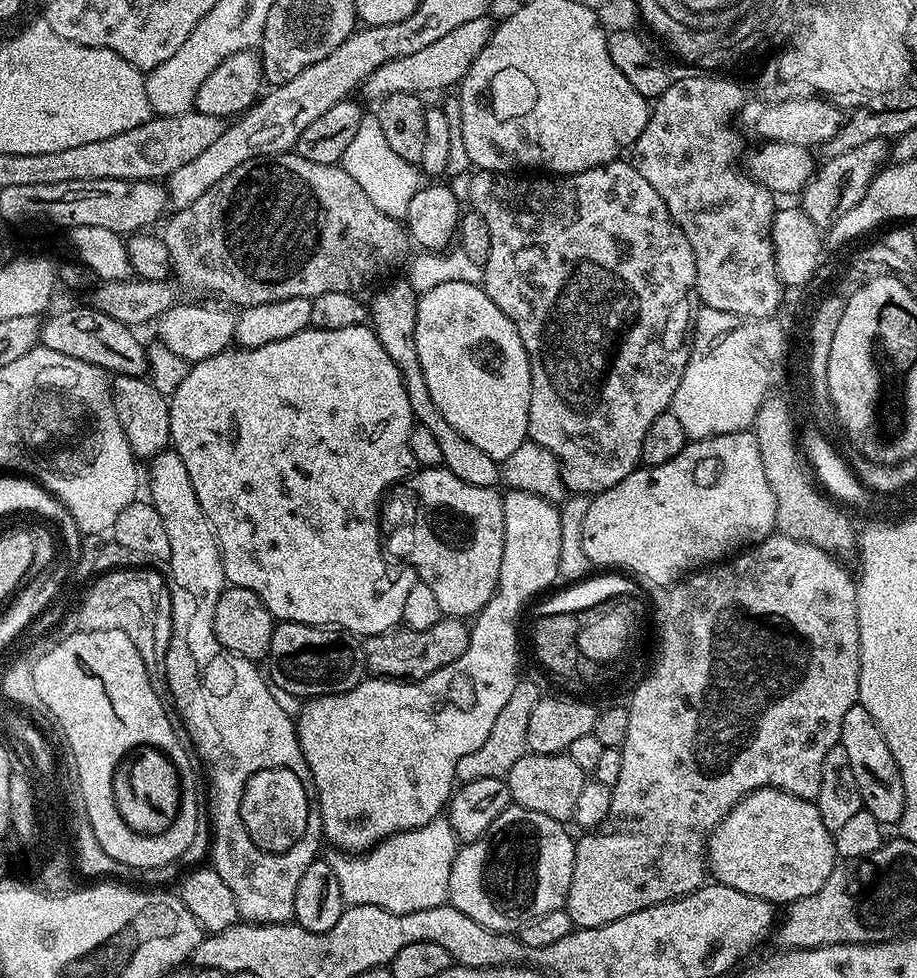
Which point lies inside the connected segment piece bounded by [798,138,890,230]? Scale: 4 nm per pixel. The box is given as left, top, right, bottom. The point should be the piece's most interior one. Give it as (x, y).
(838, 185)

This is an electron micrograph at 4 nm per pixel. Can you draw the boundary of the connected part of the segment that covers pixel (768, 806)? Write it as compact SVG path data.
M756 788L754 791L746 793L742 799L730 809L723 822L714 829L708 838L706 868L710 873L711 879L717 884L725 884L734 890L742 890L742 894L754 894L754 898L769 900L774 906L787 906L793 904L796 900L801 900L810 894L814 894L818 890L822 890L826 878L830 878L830 874L836 869L837 863L838 857L836 855L834 833L828 829L826 822L822 822L822 814L816 809L815 803L811 800L798 798L794 794L782 791L780 788Z

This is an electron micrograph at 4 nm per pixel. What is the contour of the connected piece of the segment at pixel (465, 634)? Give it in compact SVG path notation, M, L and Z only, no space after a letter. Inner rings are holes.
M441 618L434 626L430 626L430 630L415 632L400 626L391 632L365 636L362 640L364 666L376 678L401 682L421 680L434 674L434 670L442 670L442 666L462 658L462 654L466 654L469 635L469 625L463 619Z

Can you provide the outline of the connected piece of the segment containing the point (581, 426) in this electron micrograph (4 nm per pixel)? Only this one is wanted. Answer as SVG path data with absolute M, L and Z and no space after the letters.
M617 158L608 164L575 172L569 176L540 174L537 175L540 176L537 180L527 180L524 177L527 175L524 174L509 174L506 172L476 170L473 173L473 176L468 180L468 200L472 203L469 205L471 211L482 214L482 218L486 218L486 226L490 230L490 258L486 258L486 262L482 266L482 272L484 272L482 287L484 293L494 302L494 306L498 306L498 310L502 310L502 314L506 314L506 318L510 318L510 322L514 322L514 326L522 338L522 346L526 346L526 354L530 362L532 385L530 386L530 410L528 411L528 440L546 450L550 450L550 454L556 456L556 461L560 463L560 478L564 481L564 487L569 493L588 492L587 494L595 494L610 490L610 486L618 486L618 482L622 482L622 478L626 478L626 474L630 474L638 467L640 455L642 454L642 438L646 438L646 429L650 426L650 422L654 422L654 418L658 418L658 414L671 409L672 399L678 390L678 382L682 382L682 374L686 370L686 362L690 351L690 329L694 324L694 307L692 308L692 300L694 304L694 297L696 296L696 259L694 258L694 250L690 246L686 234L682 234L682 230L674 222L670 210L666 210L666 202L662 202L662 198L658 198L658 190L654 190L654 186L650 186L650 182L646 182L646 178L642 178L642 174L638 174L636 165L627 159Z

